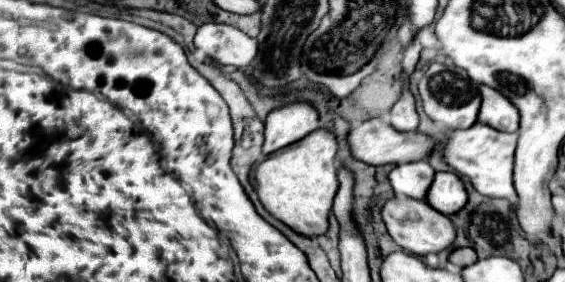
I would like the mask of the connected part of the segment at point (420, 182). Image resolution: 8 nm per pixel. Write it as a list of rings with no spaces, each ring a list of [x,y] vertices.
[[[426,161],[404,163],[404,165],[396,165],[388,177],[394,193],[424,201],[434,179],[434,169]]]

